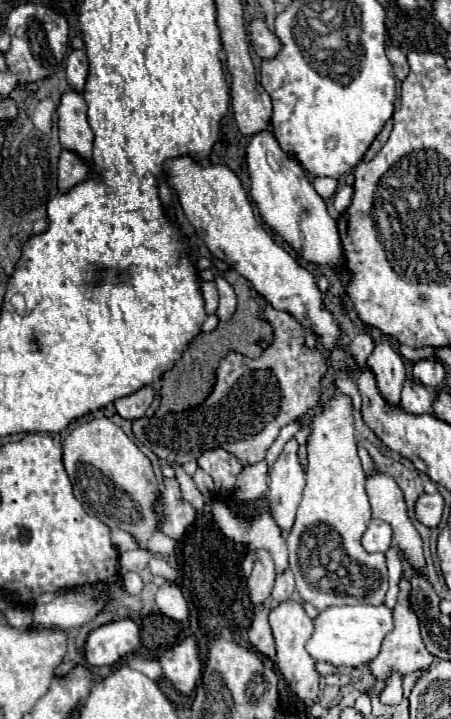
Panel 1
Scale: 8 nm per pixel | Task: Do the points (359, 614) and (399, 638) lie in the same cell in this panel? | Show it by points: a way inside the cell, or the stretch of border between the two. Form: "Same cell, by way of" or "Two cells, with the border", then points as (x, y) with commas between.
Two cells, with the border (367, 666), (370, 661), (373, 661), (380, 654), (386, 635), (394, 630), (393, 608)

